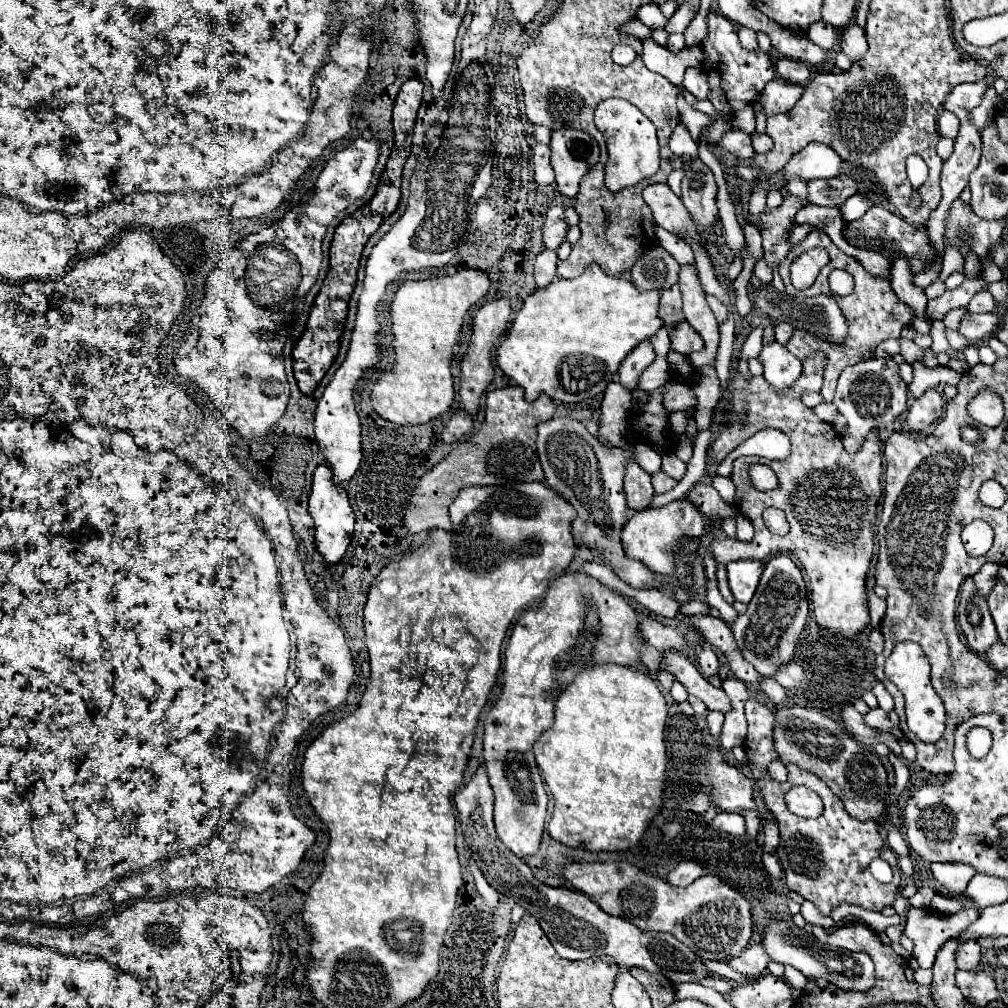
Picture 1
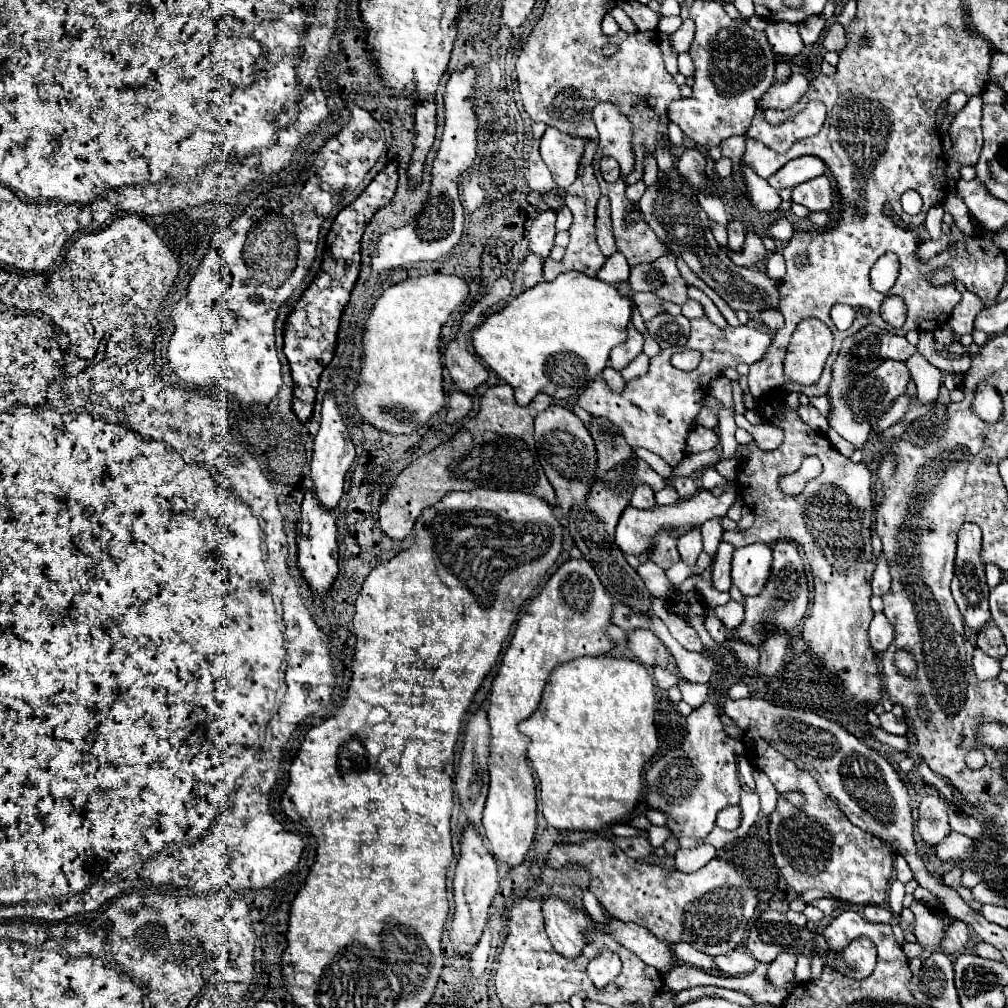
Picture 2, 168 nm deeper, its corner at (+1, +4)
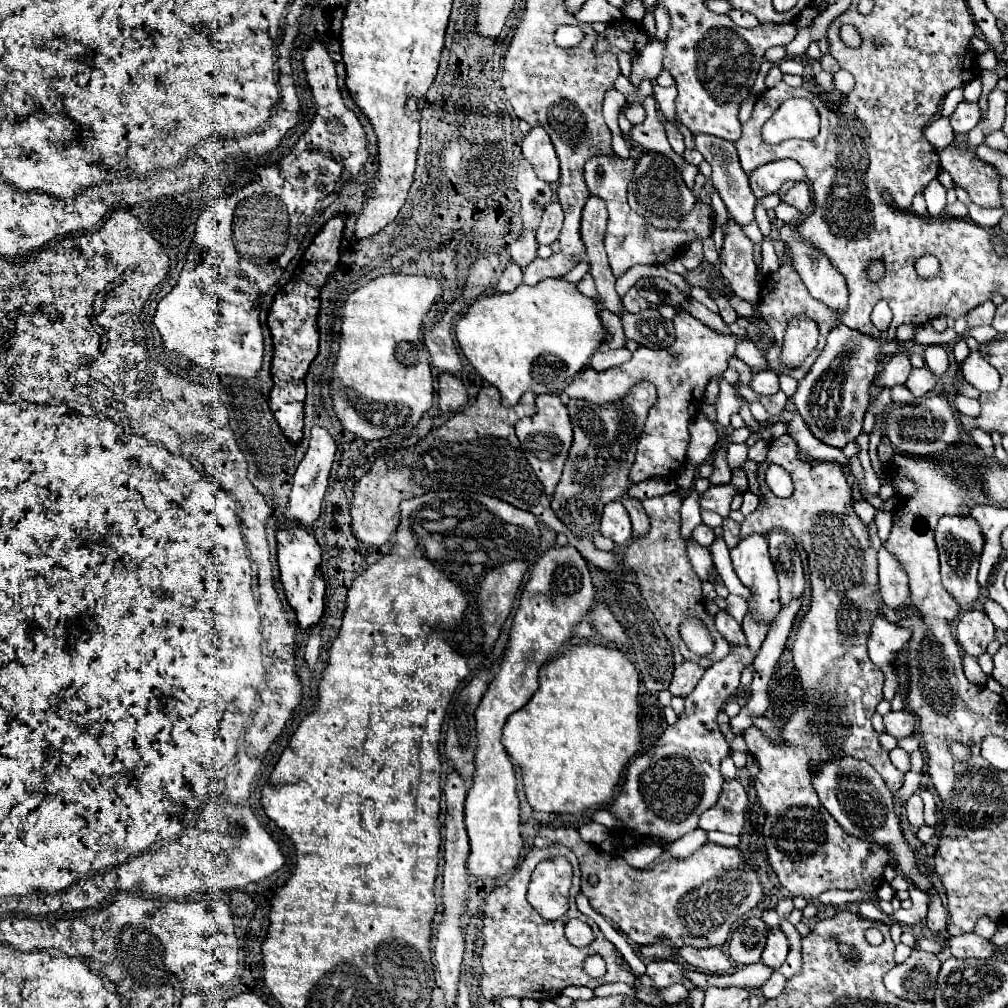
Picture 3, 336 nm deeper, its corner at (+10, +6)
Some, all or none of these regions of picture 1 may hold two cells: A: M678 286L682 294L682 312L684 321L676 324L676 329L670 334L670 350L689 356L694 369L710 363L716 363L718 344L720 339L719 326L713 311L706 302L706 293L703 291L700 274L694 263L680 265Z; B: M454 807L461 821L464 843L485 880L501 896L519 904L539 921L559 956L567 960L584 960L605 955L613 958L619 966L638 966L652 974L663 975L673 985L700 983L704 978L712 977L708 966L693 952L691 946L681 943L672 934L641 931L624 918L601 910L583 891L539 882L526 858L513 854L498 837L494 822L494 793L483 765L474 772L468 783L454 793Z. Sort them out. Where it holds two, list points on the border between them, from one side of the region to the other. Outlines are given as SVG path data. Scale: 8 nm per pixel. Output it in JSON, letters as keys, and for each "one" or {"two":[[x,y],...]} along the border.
{"A":{"two":[[684,321],[689,324],[704,342],[702,349],[688,355]]},"B":"one"}

